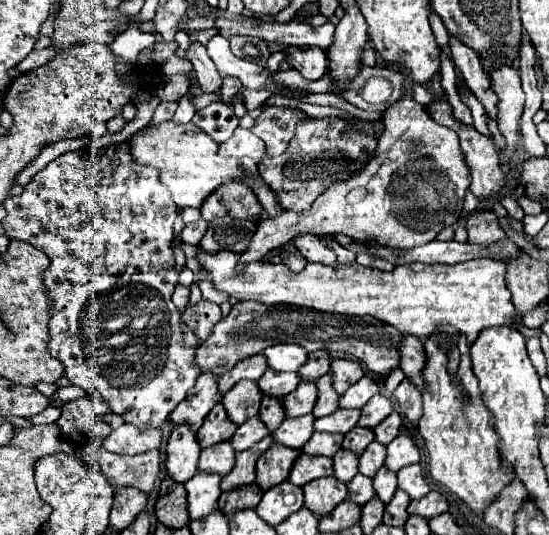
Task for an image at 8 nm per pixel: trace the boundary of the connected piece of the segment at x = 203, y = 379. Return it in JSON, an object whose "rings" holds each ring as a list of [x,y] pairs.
{"rings":[[[201,374],[197,378],[197,386],[193,386],[177,410],[169,414],[169,422],[175,426],[185,422],[191,430],[197,430],[217,402],[221,402],[221,396],[217,394],[217,376]]]}

